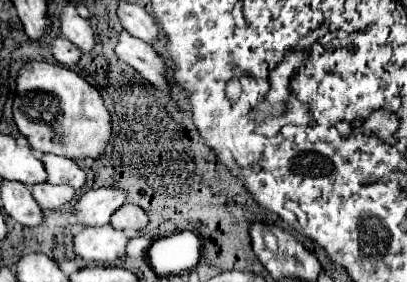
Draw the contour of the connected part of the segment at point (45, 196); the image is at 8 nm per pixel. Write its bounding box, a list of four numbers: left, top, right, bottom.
[31,182,75,210]

